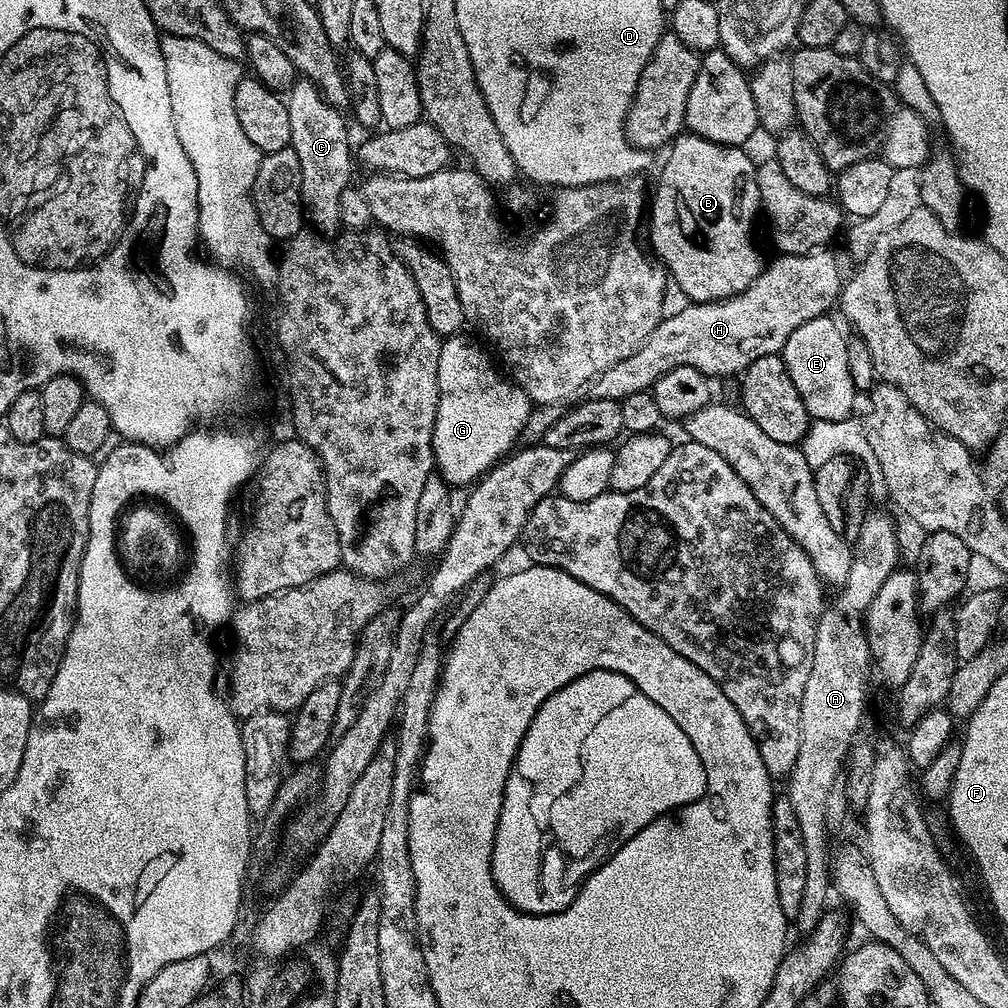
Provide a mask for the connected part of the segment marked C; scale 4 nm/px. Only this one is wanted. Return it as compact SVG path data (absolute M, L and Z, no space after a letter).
M307 78L297 79L296 85L292 88L291 92L287 93L286 103L288 105L288 113L290 114L290 138L292 139L291 148L294 150L294 154L298 154L298 163L302 165L302 194L304 195L304 203L306 205L307 211L321 224L322 227L328 228L336 219L342 216L339 206L339 195L342 194L344 188L349 187L350 180L348 180L348 175L352 172L352 160L354 164L354 156L348 153L348 128L344 125L344 120L342 117L341 109L333 108L332 105L328 104L324 100L324 96L320 93L319 88L316 87L313 81Z

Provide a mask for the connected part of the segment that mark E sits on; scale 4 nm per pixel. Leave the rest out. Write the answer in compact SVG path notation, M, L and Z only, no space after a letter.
M825 314L803 323L784 344L784 351L780 355L813 421L841 421L853 413L858 389L849 370L847 341L835 322Z

